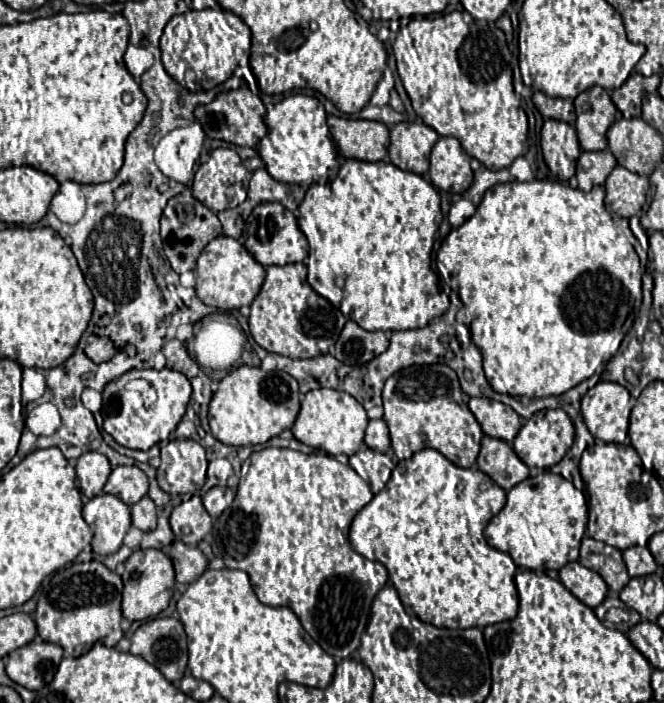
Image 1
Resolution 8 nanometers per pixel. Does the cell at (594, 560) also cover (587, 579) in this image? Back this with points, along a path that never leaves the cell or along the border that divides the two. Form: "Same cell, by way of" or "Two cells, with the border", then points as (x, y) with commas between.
Two cells, with the border (578, 561), (585, 568), (597, 572), (605, 580), (611, 592)

